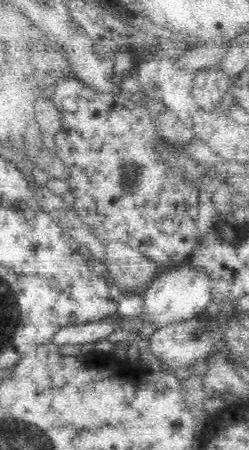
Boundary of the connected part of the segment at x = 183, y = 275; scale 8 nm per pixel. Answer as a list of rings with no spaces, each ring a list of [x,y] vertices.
[[[187,261],[177,267],[160,271],[142,295],[143,312],[132,324],[136,338],[167,324],[194,318],[206,311],[212,302],[212,278],[206,271],[202,272],[200,269],[196,271],[196,267],[192,267]]]

